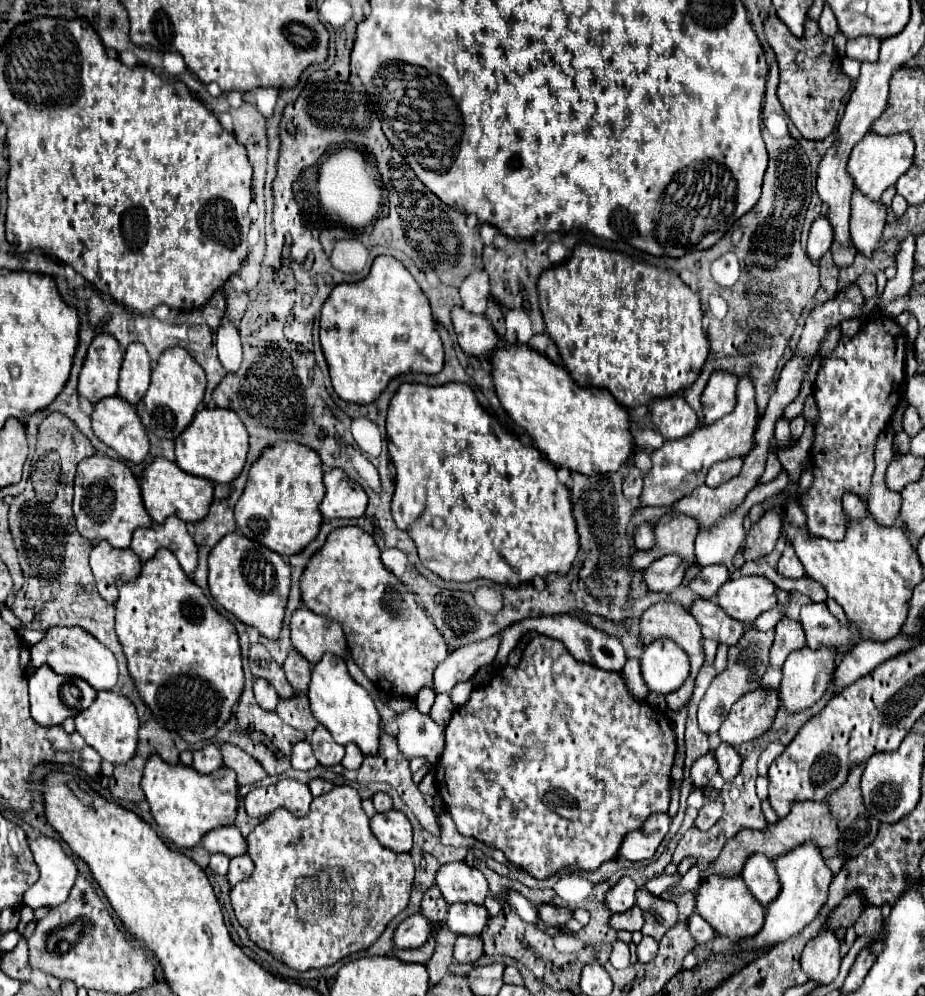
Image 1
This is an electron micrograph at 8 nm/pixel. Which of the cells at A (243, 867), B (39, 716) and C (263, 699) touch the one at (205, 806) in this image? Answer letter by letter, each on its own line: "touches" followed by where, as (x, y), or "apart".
A: apart
B: apart
C: apart

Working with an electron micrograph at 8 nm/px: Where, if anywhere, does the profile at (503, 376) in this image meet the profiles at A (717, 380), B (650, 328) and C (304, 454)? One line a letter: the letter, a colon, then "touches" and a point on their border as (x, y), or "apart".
A: apart
B: touches (593, 387)
C: apart

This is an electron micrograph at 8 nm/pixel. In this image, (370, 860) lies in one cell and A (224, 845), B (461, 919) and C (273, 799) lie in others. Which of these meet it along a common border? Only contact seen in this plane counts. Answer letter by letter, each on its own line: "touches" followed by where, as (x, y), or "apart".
A: touches (246, 843)
B: apart
C: touches (290, 812)

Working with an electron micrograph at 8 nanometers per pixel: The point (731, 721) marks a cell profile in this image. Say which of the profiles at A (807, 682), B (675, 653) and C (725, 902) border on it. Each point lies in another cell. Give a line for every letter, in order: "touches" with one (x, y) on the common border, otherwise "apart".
A: touches (779, 697)
B: apart
C: apart

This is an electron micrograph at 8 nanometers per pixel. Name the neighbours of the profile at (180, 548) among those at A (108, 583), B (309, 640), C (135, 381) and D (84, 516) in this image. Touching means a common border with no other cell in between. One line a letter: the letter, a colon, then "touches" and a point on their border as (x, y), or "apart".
A: touches (136, 555)
B: apart
C: apart
D: touches (137, 529)

